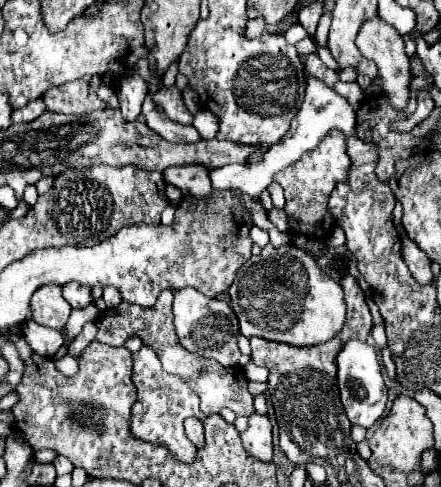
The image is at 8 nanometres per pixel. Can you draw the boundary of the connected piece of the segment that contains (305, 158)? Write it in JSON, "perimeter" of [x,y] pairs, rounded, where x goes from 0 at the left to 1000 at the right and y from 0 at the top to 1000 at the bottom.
{"perimeter":[[[753,265],[712,310],[694,310],[694,318],[685,318],[685,326],[676,326],[667,339],[653,339],[621,359],[621,372],[644,388],[644,433],[653,441],[658,466],[671,478],[712,491],[735,491],[744,483],[744,474],[762,462],[762,446],[748,441],[744,429],[744,405],[766,376],[780,376],[789,368],[789,355],[794,322],[785,314],[785,277],[776,277],[776,269],[766,265]]]}

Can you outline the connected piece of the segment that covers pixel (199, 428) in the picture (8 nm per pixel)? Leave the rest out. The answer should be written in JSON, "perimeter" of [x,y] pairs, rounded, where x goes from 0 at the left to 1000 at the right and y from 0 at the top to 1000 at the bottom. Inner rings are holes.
{"perimeter":[[[433,856],[417,864],[417,881],[422,895],[435,910],[444,910],[444,918],[463,918],[467,906],[463,899],[463,879],[456,864],[447,858]]]}

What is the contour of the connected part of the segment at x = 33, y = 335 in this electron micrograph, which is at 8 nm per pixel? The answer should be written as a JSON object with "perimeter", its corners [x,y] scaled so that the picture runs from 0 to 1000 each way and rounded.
{"perimeter":[[[77,659],[54,663],[50,684],[73,721],[95,733],[118,733],[145,708],[145,692],[132,676],[104,676]]]}

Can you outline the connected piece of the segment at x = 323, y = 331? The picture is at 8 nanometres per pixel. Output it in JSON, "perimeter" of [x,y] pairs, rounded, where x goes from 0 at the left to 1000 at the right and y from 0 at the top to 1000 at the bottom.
{"perimeter":[[[608,499],[585,528],[567,528],[540,552],[517,602],[553,692],[580,688],[671,713],[703,713],[762,692],[785,659],[785,622],[771,581],[744,569],[717,536],[671,503],[617,507]]]}

